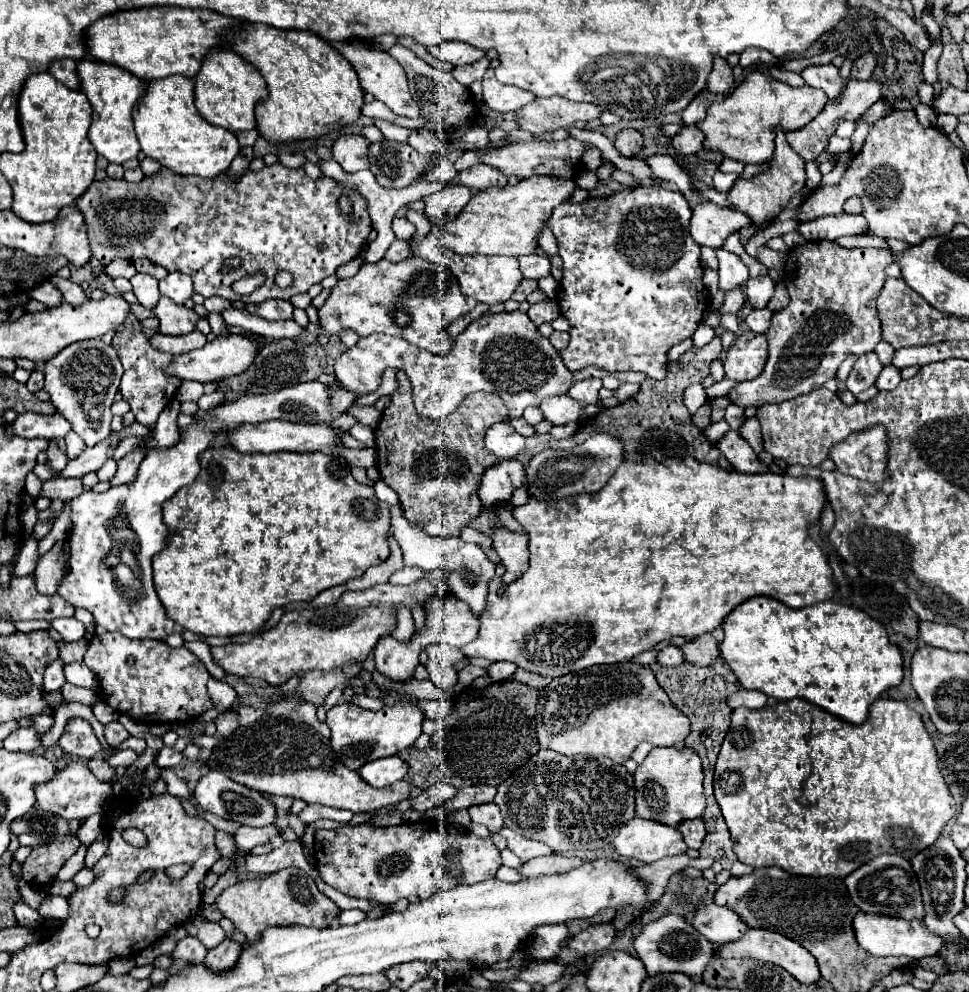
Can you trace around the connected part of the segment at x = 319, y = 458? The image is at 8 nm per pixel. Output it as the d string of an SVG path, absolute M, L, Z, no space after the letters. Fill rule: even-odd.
M230 446L208 448L200 458L200 474L190 486L184 486L162 506L164 524L168 528L168 544L160 550L154 560L154 586L168 618L172 618L184 630L202 636L234 636L242 632L254 632L264 626L272 610L286 606L290 602L310 602L316 594L326 588L348 582L350 578L360 578L370 566L382 564L390 556L388 536L390 536L390 504L380 502L372 486L358 484L350 474L350 466L342 456L322 454L322 452L272 452L272 454L240 454Z

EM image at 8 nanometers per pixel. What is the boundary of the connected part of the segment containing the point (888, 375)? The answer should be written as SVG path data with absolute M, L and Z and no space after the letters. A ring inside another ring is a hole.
M888 364L888 366L884 366L884 370L880 372L880 376L878 376L878 380L876 380L874 386L876 386L880 392L888 392L888 390L894 390L898 384L900 384L900 370L898 370L898 368L892 368L892 366Z

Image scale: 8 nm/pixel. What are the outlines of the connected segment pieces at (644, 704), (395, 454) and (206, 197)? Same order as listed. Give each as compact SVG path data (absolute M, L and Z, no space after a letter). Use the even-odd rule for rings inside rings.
M622 662L554 678L538 698L536 732L542 748L566 756L606 756L624 764L640 742L678 746L690 734L690 720L670 702L650 668Z
M400 374L398 380L400 388L392 394L392 402L376 428L380 476L396 490L404 516L412 524L424 528L430 536L460 536L460 528L482 510L478 500L480 480L486 468L498 460L484 448L484 434L492 424L504 422L506 406L496 394L476 392L468 394L446 418L430 420L416 414L408 378Z
M282 164L264 166L260 172L248 170L238 182L228 180L226 174L214 180L204 180L198 176L180 176L168 168L160 168L158 174L146 176L140 184L128 184L124 180L104 180L92 182L86 194L78 198L78 206L84 212L86 228L88 228L88 240L92 254L106 266L114 258L126 258L126 260L138 260L148 258L160 266L164 266L168 272L184 272L192 276L194 280L194 292L202 294L204 298L220 296L230 302L244 300L252 304L260 304L270 298L282 298L290 300L294 294L308 292L312 284L322 282L326 276L336 274L338 266L350 262L364 250L368 234L372 230L372 222L368 218L366 202L360 198L360 194L350 192L348 198L352 200L352 216L356 218L350 222L338 208L338 200L342 196L344 188L334 182L332 178L322 176L320 180L312 180L302 168L290 170ZM188 184L200 190L200 202L188 202ZM324 244L324 250L318 246ZM238 256L242 258L242 266L238 270L232 270L228 274L220 272L220 264L224 258ZM280 270L290 270L294 274L294 286L292 288L278 288L274 284L274 276ZM248 274L264 274L264 284L258 286L252 294L240 296L232 290L232 284L236 280L246 278Z

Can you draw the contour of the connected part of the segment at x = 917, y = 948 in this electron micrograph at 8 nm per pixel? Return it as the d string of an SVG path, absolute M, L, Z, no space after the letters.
M858 912L854 922L854 932L856 932L856 940L858 944L868 950L870 954L876 956L912 956L916 960L920 958L928 958L928 956L936 956L944 944L944 938L940 938L938 934L932 934L924 922L904 922L900 918L888 918L884 914L864 914Z

